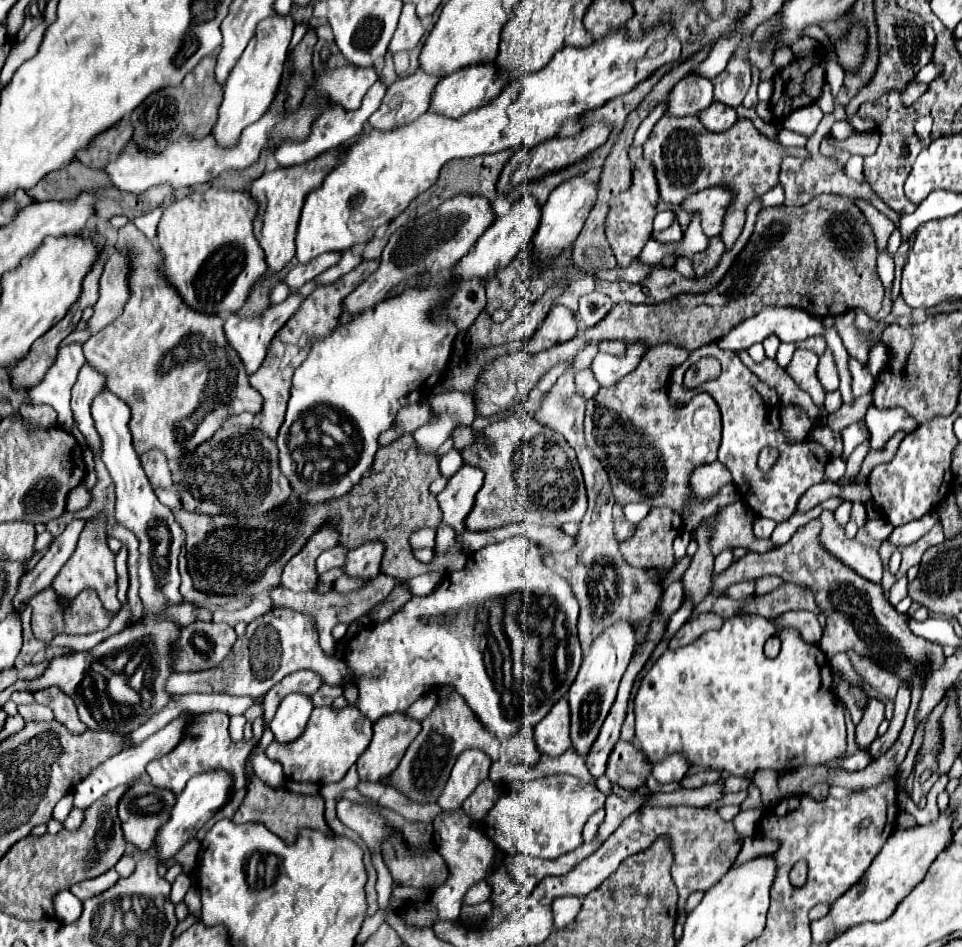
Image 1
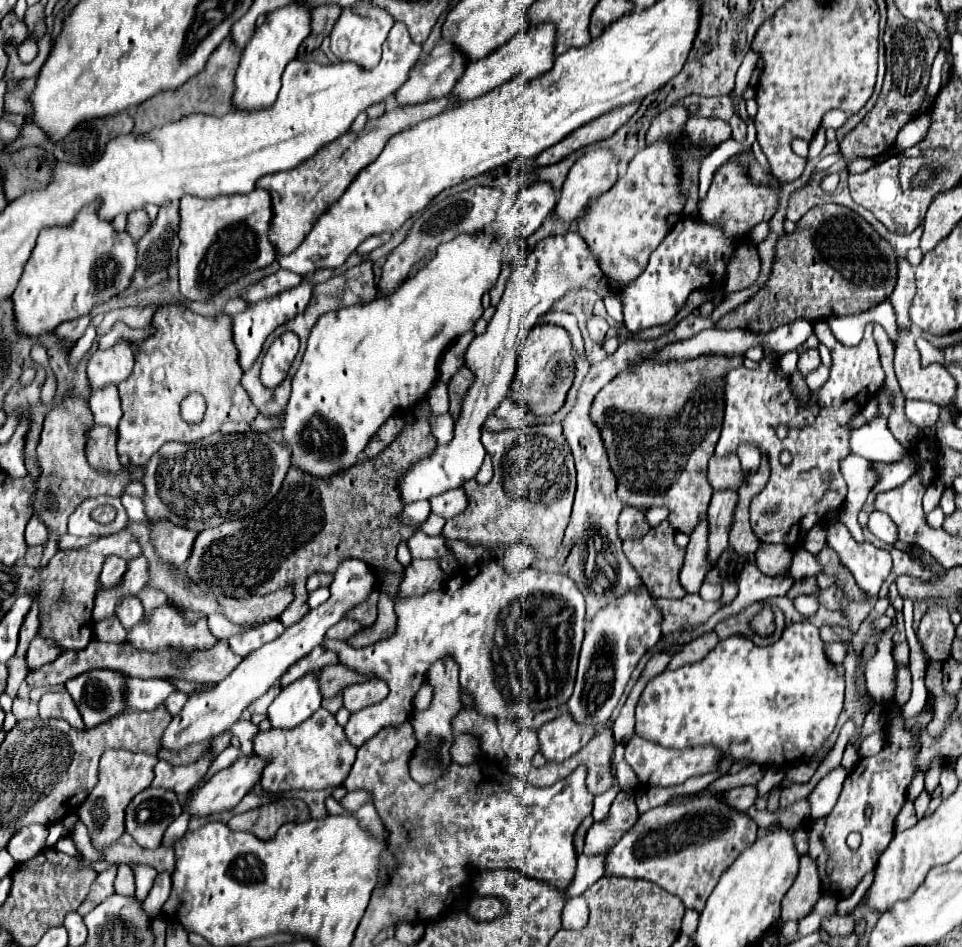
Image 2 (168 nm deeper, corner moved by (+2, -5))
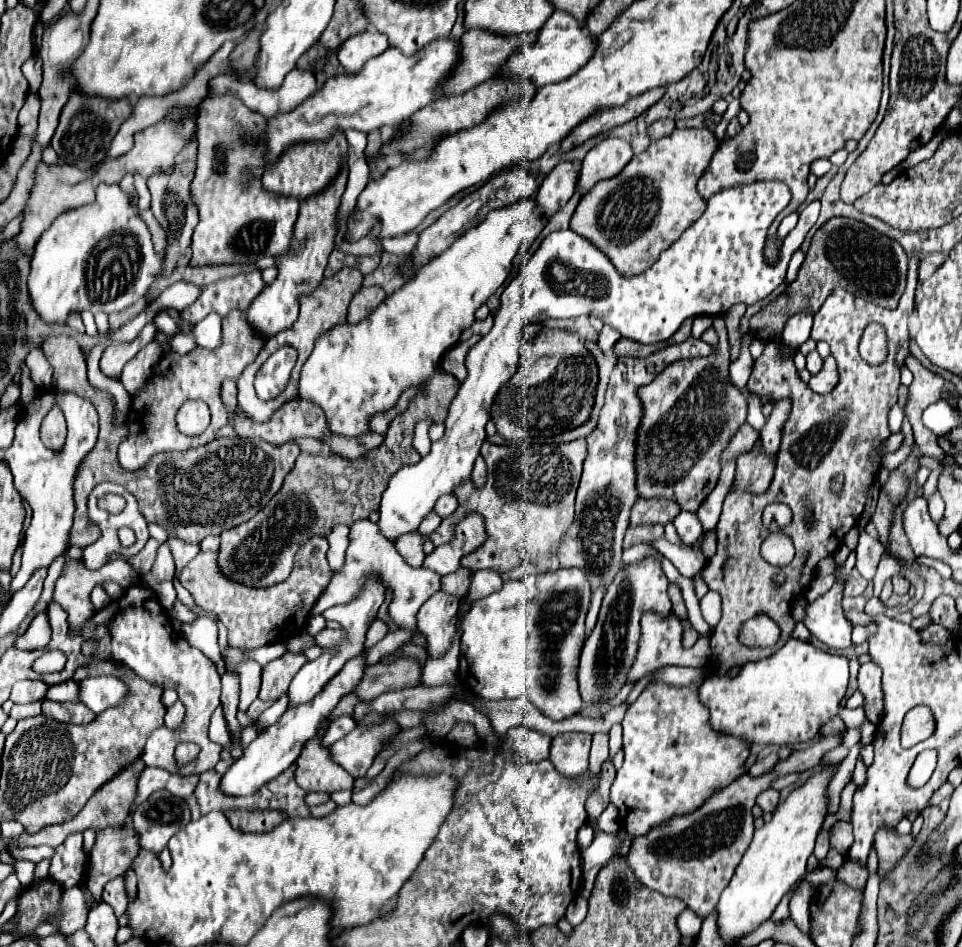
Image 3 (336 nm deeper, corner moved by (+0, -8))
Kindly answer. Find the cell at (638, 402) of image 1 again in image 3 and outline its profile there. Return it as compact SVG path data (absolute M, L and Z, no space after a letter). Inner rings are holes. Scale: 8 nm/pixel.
M721 316L713 318L713 328L721 330L717 354L675 362L667 366L651 384L639 390L645 412L637 442L637 492L641 498L667 498L675 500L687 512L697 512L719 480L719 454L723 448L727 448L731 436L735 436L739 426L747 420L747 400L741 390L729 382L729 342L725 322L721 322Z

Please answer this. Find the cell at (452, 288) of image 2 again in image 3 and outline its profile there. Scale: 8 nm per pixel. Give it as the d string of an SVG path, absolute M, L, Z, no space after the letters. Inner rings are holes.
M519 200L507 208L489 212L487 218L465 232L441 256L425 264L401 290L387 296L379 308L363 322L351 326L341 324L323 334L309 360L305 362L299 378L299 396L311 400L327 414L329 430L343 436L361 436L369 432L369 418L375 412L385 412L395 406L399 394L411 386L419 386L427 376L433 376L441 364L441 356L459 340L461 332L475 322L475 310L507 280L511 260L523 240L539 236L547 218L537 210L535 200Z

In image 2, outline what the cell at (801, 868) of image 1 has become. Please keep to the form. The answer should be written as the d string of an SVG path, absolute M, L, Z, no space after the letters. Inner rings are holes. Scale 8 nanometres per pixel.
M801 855L799 859L799 875L789 893L783 897L781 903L781 919L783 921L799 921L803 919L817 899L821 897L821 881L817 875L817 865L809 855Z

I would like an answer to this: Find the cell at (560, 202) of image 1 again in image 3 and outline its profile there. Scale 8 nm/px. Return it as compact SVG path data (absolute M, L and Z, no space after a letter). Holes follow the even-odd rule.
M619 138L601 140L587 152L581 164L581 174L577 182L581 194L591 190L599 180L617 176L631 158L633 158L633 148L625 140Z

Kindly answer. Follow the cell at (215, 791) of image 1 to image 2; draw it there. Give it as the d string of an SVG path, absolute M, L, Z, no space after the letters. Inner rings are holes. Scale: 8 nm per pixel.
M239 757L227 769L217 771L203 787L195 789L183 809L189 809L191 817L207 817L233 809L259 783L263 767L263 757Z

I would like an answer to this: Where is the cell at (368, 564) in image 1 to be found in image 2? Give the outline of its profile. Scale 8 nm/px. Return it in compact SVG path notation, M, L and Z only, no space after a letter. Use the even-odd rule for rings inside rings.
M345 559L339 565L339 569L335 571L335 579L329 589L331 589L331 597L323 605L319 605L317 609L311 609L299 623L285 629L285 633L281 637L277 637L271 643L265 643L263 647L253 651L249 657L245 657L237 665L237 669L217 685L217 689L189 697L183 711L179 715L175 715L169 723L169 727L165 729L165 733L161 737L161 747L181 751L189 745L195 745L197 741L217 737L219 733L223 733L231 725L235 725L239 721L243 709L251 701L255 701L271 685L275 685L281 679L281 675L289 669L289 665L293 665L297 659L305 657L305 653L311 653L311 649L315 649L323 641L329 627L339 623L347 611L361 605L371 595L371 591L375 589L375 573L361 559Z

